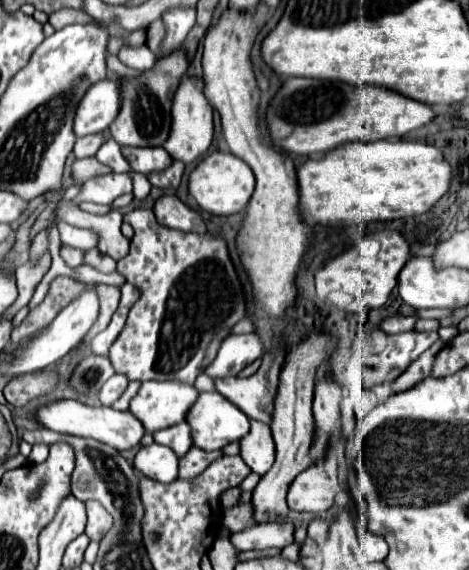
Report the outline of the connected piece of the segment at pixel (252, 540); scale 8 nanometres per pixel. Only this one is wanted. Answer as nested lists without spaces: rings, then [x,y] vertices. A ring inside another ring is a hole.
[[[273,521],[273,523],[261,523],[255,527],[249,527],[241,533],[231,535],[231,543],[239,551],[247,549],[283,549],[289,543],[293,543],[293,523]]]

